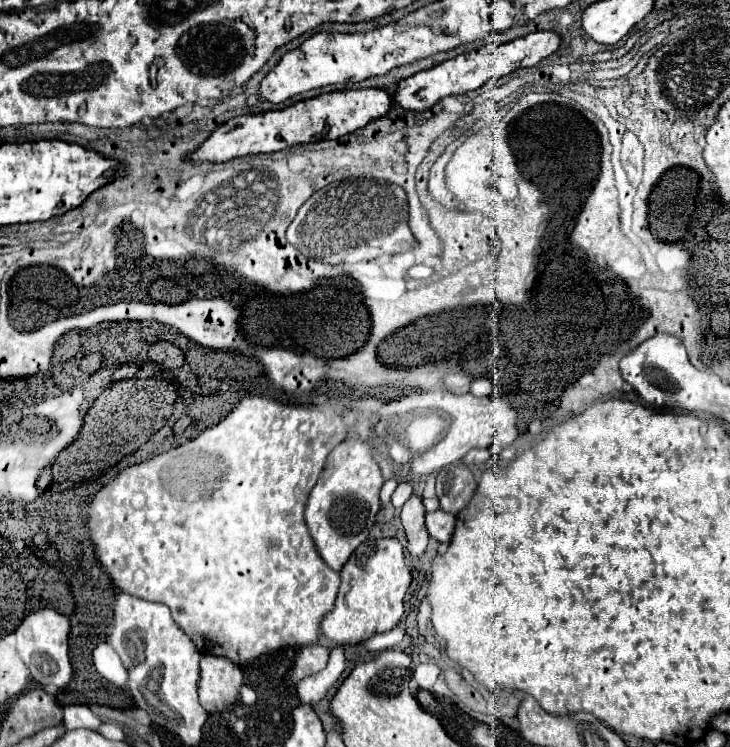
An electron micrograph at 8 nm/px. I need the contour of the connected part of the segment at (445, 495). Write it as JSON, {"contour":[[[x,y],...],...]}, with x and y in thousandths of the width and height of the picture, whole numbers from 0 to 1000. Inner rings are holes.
{"contour":[[[636,621],[611,624],[597,637],[597,664],[603,669],[603,680],[616,688],[627,688],[641,675],[649,656],[652,643]]]}

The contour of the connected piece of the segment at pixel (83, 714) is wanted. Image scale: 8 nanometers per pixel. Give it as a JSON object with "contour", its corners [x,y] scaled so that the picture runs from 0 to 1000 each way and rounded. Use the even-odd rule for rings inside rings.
{"contour":[[[101,942],[101,945],[90,945],[88,948],[88,967],[90,977],[104,977],[104,975],[123,975],[123,977],[132,977],[140,964],[126,956],[126,950],[115,942]]]}

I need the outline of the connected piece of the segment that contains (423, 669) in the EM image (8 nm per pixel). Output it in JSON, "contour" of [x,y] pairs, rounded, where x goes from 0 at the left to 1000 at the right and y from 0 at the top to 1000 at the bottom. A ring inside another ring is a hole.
{"contour":[[[595,886],[573,889],[573,892],[570,892],[570,897],[567,897],[567,908],[570,908],[573,918],[575,918],[575,921],[581,921],[581,924],[589,924],[589,921],[595,918],[595,913],[597,913],[600,902],[603,902],[603,892],[600,892],[600,889],[595,889]]]}

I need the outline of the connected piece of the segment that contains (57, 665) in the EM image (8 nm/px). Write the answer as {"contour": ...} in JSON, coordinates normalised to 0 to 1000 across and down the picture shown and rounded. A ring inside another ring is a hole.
{"contour":[[[71,814],[49,817],[38,825],[33,825],[30,835],[22,841],[25,854],[25,876],[36,886],[36,892],[44,900],[44,908],[55,913],[58,918],[74,916],[79,921],[88,921],[96,916],[100,906],[100,896],[95,880],[95,849],[97,843],[96,829]]]}

